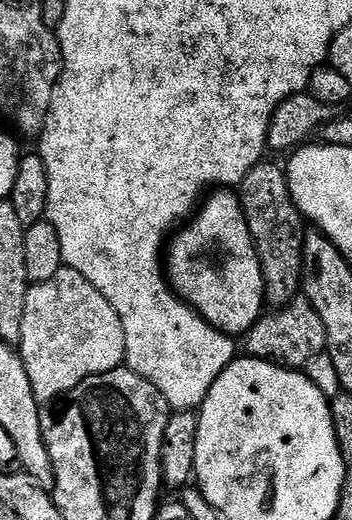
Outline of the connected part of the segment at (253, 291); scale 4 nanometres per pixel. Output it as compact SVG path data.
M232 190L213 191L175 235L166 244L166 279L173 292L219 332L243 337L260 319L266 301L260 259L239 195Z

